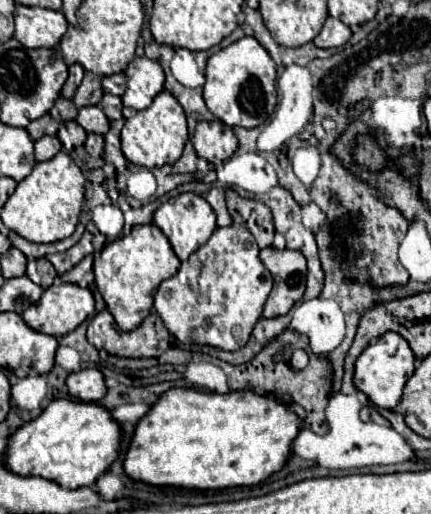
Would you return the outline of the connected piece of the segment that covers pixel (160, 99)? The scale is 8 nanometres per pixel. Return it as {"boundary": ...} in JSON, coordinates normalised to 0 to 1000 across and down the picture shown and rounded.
{"boundary":[[[387,175],[369,179],[346,210],[323,214],[313,226],[304,226],[281,253],[281,284],[290,307],[313,323],[336,327],[374,327],[378,319],[406,319],[425,300],[434,268],[439,261],[429,218],[406,195],[406,187],[397,187],[397,179]]]}

